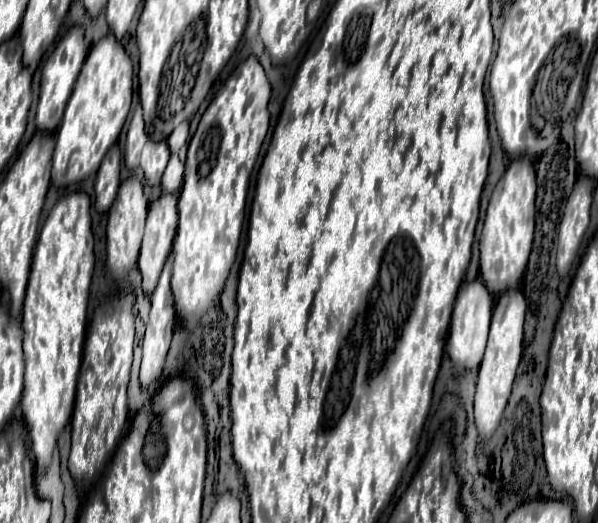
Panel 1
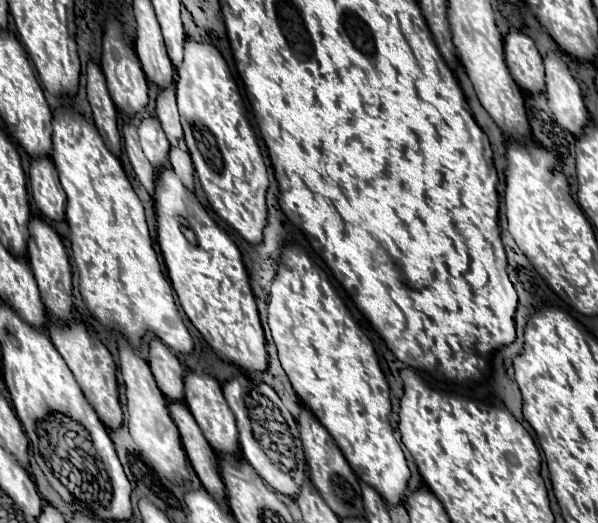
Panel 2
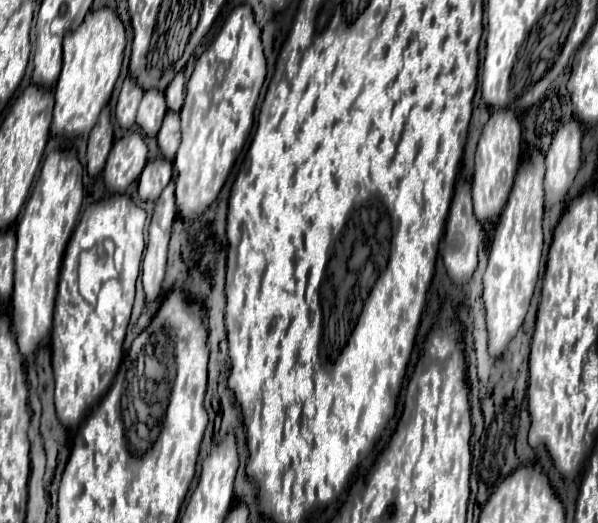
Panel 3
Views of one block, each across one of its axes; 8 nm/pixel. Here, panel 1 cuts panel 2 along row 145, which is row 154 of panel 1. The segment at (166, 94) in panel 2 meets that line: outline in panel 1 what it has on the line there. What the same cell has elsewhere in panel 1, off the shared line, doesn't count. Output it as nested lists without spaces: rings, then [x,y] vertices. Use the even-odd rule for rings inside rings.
[[[178,154],[170,156],[170,162],[162,176],[162,190],[164,192],[178,192],[182,186],[182,174],[184,174],[184,162]]]

